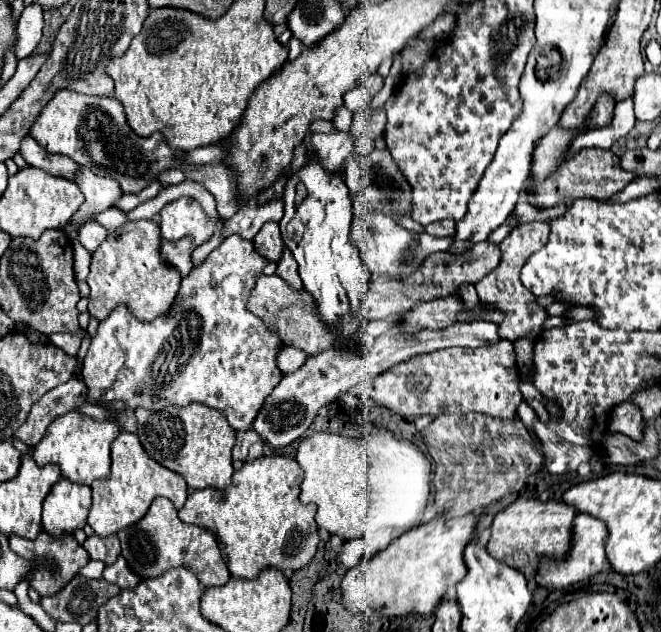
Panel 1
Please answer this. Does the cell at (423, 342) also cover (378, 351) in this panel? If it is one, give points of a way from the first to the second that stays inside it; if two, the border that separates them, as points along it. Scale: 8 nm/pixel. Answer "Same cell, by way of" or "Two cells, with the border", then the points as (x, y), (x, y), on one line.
Same cell, by way of (401, 344)

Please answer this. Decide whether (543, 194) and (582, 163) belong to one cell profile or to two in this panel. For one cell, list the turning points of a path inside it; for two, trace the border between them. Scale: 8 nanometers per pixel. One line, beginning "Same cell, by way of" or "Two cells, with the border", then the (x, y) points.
Same cell, by way of (557, 198), (573, 178)

